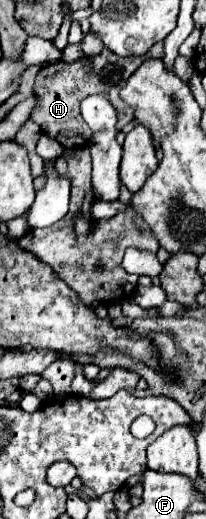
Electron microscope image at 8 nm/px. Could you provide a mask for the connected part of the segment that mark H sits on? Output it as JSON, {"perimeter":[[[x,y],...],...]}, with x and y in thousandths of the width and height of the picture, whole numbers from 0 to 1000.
{"perimeter":[[[500,92],[471,108],[393,112],[374,119],[354,119],[354,123],[325,123],[325,119],[286,116],[286,119],[267,119],[267,127],[257,123],[209,127],[189,135],[189,143],[170,150],[170,166],[160,166],[170,208],[150,216],[150,231],[180,235],[209,247],[209,254],[257,262],[316,285],[413,281],[422,270],[442,266],[442,250],[403,235],[383,204],[422,185],[490,181],[568,208],[578,250],[587,250],[607,239],[646,235],[646,224],[636,224],[636,208],[578,189],[578,173],[597,170],[597,162],[617,158],[617,150],[636,146],[636,139],[655,139],[655,131],[675,123],[694,123],[694,108],[617,108],[617,112],[597,112],[597,108],[568,108],[558,100],[539,100],[529,92]]]}

